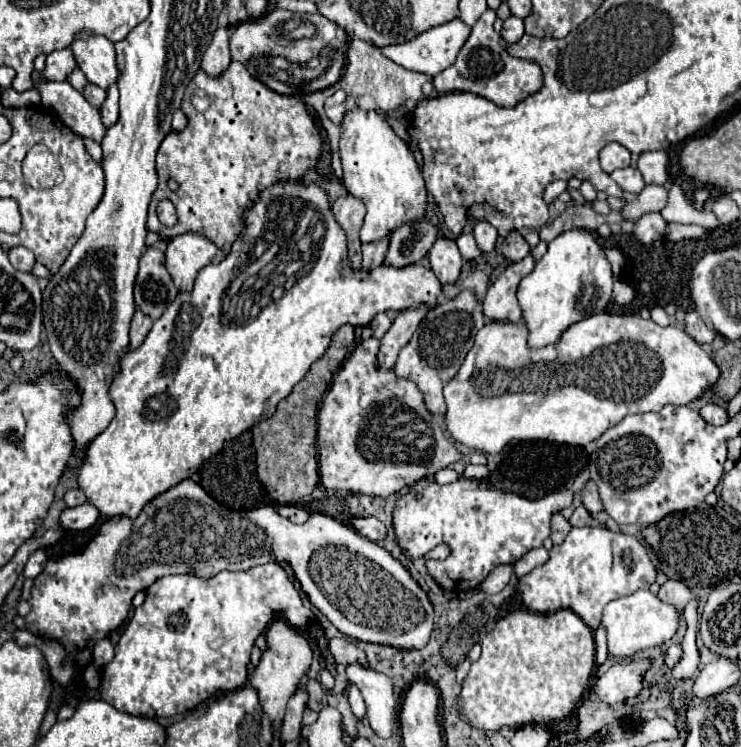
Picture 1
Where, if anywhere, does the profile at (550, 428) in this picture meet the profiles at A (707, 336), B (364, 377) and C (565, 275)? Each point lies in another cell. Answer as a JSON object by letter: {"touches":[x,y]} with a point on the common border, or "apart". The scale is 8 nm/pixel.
{"A":{"touches":[691,337]},"B":{"touches":[450,436]},"C":{"touches":[560,334]}}

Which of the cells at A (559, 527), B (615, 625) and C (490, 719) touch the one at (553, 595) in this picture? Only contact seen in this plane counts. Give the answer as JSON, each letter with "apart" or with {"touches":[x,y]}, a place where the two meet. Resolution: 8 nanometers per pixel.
{"A":{"touches":[565,538]},"B":{"touches":[619,598]},"C":{"touches":[556,610]}}

